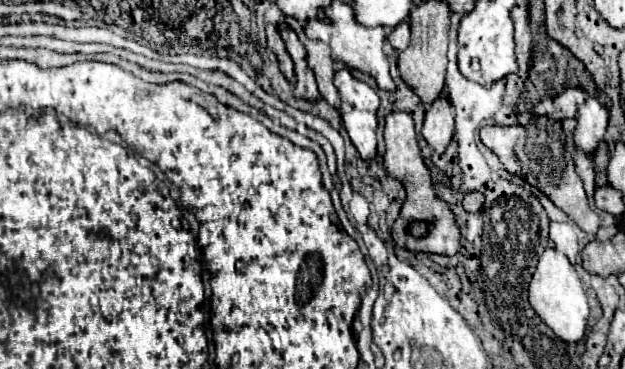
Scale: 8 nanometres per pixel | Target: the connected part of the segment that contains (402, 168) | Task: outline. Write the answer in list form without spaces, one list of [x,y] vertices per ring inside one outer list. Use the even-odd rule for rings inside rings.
[[[392,112],[386,116],[386,128],[384,128],[384,140],[386,140],[386,154],[384,154],[384,166],[390,176],[398,178],[406,192],[406,204],[404,208],[408,210],[408,222],[394,222],[392,226],[392,238],[398,246],[412,250],[412,252],[432,252],[432,254],[444,254],[444,256],[454,256],[460,250],[460,230],[456,226],[456,216],[450,210],[450,206],[436,194],[436,188],[432,184],[430,172],[422,160],[422,152],[418,148],[416,140],[416,130],[414,130],[414,120],[406,112]],[[416,220],[426,220],[432,228],[426,236],[412,236],[408,234],[408,226]]]

